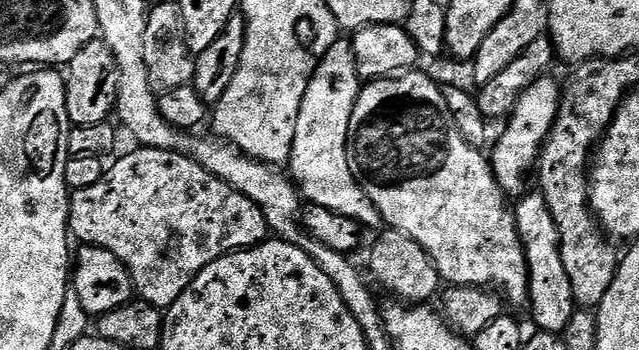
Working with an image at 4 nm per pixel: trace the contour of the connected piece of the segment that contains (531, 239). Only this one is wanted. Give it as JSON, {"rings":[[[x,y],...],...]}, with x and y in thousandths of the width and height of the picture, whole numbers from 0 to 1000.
{"rings":[[[836,540],[833,551],[818,554],[803,583],[801,611],[811,674],[820,711],[826,803],[829,806],[829,851],[826,880],[836,909],[836,934],[844,946],[876,951],[895,917],[901,886],[895,803],[889,803],[889,780],[883,771],[883,734],[876,734],[876,666],[870,654],[870,631],[864,631],[864,609],[851,574],[847,546]]]}

